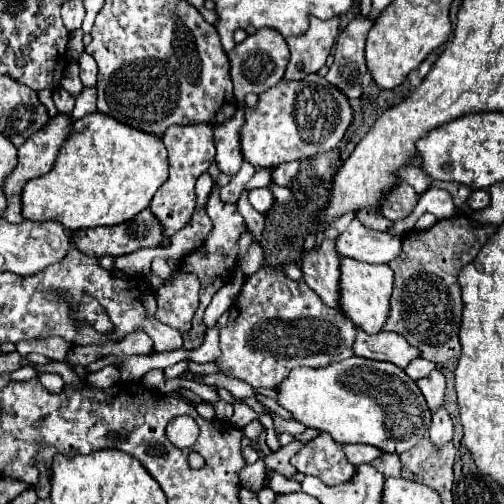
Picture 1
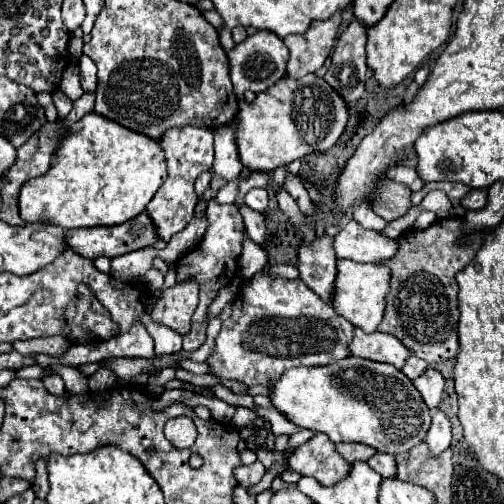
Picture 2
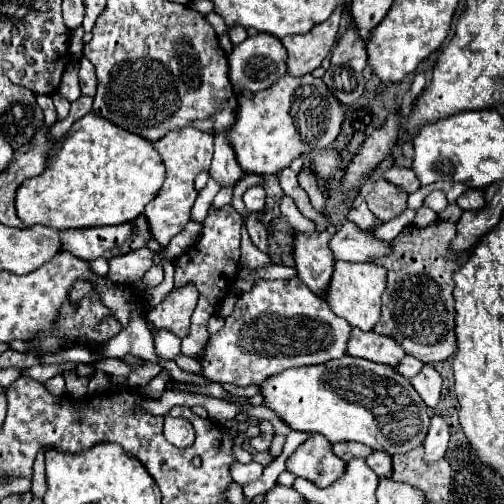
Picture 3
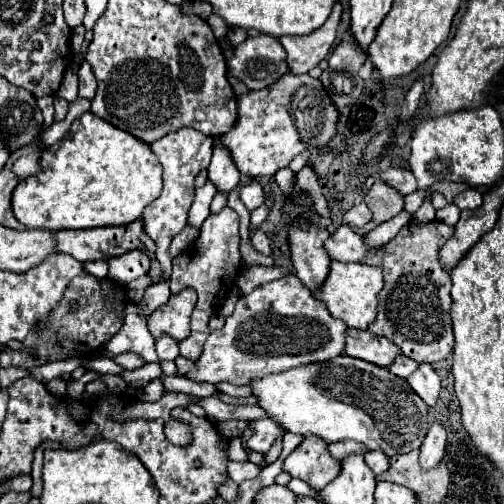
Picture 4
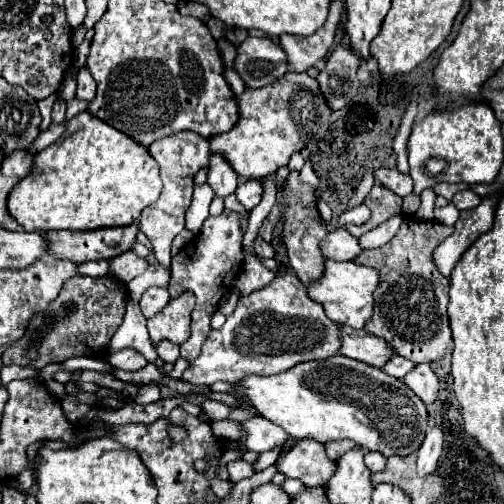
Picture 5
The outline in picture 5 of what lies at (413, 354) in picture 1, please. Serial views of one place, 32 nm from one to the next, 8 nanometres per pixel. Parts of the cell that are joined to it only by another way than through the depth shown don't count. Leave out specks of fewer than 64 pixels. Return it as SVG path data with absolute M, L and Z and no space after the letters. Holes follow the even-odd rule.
M346 324L340 326L340 354L348 356L352 360L360 360L368 366L376 366L380 368L382 364L388 362L388 358L394 354L392 348L388 348L388 344L378 338L368 334L366 330L356 330L356 328L348 328Z

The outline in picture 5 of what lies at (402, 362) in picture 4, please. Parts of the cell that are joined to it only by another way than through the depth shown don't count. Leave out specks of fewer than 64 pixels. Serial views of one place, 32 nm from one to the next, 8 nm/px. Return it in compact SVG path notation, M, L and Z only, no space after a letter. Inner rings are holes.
M394 354L392 360L388 360L388 364L384 364L380 370L386 372L386 374L390 374L390 376L394 376L394 378L400 378L402 380L412 368L414 368L412 360L406 360L406 358Z

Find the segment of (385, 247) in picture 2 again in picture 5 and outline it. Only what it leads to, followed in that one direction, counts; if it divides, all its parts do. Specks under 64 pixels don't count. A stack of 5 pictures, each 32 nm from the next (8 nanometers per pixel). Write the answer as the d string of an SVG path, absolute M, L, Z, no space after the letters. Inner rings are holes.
M338 228L338 230L330 232L320 242L320 250L324 252L324 256L328 256L332 260L352 260L362 252L358 238L354 238L346 228Z

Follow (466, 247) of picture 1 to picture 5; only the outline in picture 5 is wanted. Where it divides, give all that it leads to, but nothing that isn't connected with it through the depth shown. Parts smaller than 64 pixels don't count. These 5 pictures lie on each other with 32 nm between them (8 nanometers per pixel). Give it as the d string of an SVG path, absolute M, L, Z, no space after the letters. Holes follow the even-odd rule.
M404 216L398 234L388 244L360 252L360 264L380 272L380 284L372 294L376 300L376 312L370 316L368 324L364 324L364 330L384 338L398 356L416 364L438 360L452 346L446 314L450 280L440 276L432 262L432 250L450 234L452 226L444 226L436 220L422 222L414 216Z

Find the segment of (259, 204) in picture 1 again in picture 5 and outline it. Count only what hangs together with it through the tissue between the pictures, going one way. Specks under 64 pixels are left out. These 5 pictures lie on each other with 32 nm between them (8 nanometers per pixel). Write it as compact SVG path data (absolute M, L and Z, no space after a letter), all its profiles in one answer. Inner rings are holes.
M246 180L242 184L238 184L236 188L236 200L246 208L247 211L251 211L260 202L262 198L262 184L258 180Z

